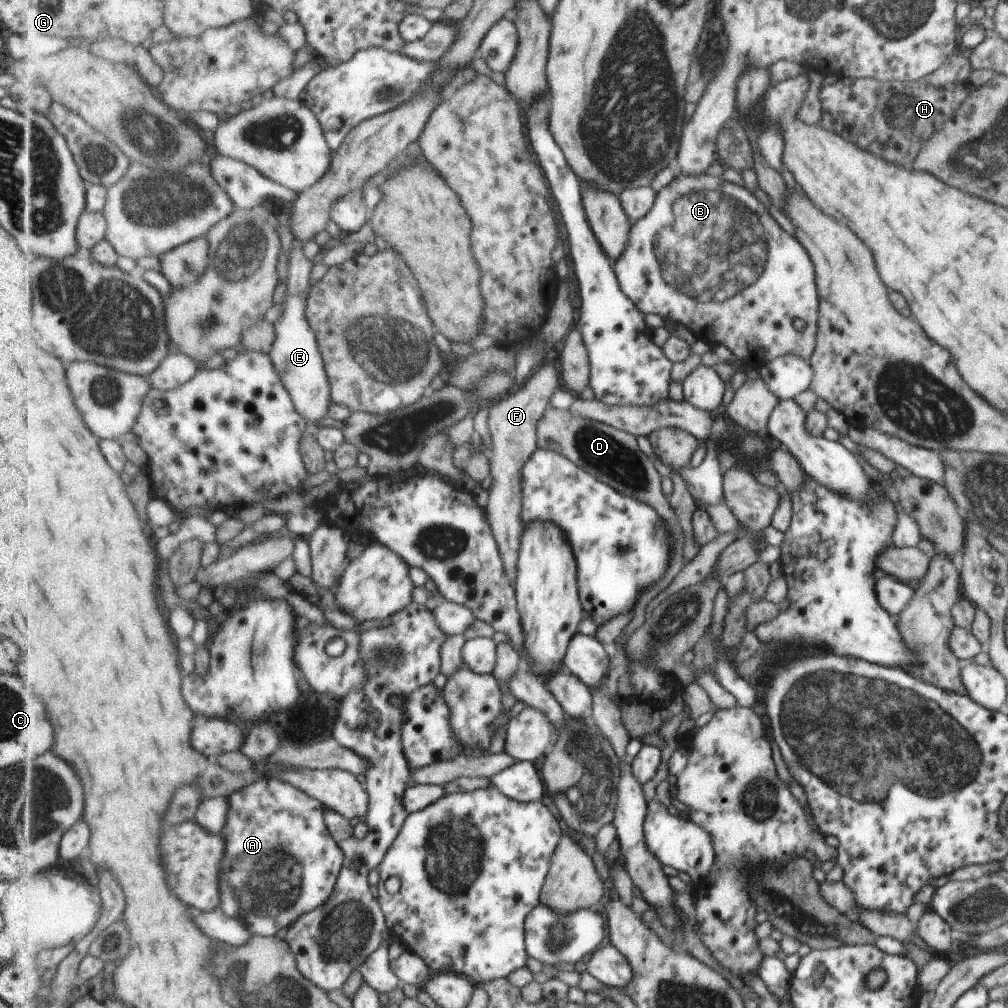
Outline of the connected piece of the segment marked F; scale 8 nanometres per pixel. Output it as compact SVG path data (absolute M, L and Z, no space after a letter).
M541 365L535 373L530 377L523 387L517 387L507 396L493 402L489 406L488 430L492 440L492 450L489 453L492 486L490 491L490 499L486 506L488 520L492 526L494 537L497 539L500 553L506 569L507 576L512 580L513 585L518 580L518 560L521 546L521 539L524 533L525 522L522 518L524 510L524 472L523 469L535 451L539 449L538 443L538 422L541 417L549 409L549 400L559 388L563 388L561 380L561 370L557 372L555 366Z

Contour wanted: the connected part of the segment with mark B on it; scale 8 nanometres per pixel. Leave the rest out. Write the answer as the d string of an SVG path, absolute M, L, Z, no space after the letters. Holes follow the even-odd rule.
M680 172L667 188L658 192L649 214L632 225L627 250L617 262L613 263L622 289L645 314L658 314L663 319L669 318L676 324L685 325L694 336L706 343L725 346L743 366L752 370L759 368L764 362L783 355L808 359L814 349L815 334L817 334L817 307L820 303L817 296L817 284L815 284L815 268L813 268L811 258L807 256L805 248L795 238L795 233L788 234L787 230L783 230L783 226L779 226L779 218L772 218L771 210L767 210L767 206L763 206L745 187L728 181L719 182L719 186L703 186L702 181L701 176L692 177ZM795 318L805 324L803 330L793 328Z

